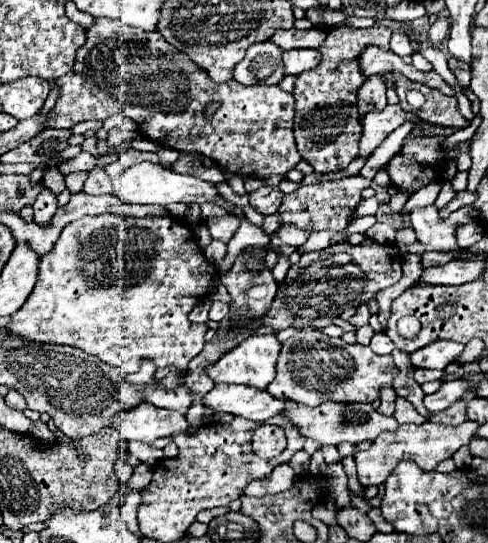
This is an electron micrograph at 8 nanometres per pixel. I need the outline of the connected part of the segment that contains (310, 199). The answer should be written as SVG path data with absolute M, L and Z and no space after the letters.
M356 175L356 177L344 177L340 181L318 181L314 185L300 187L298 191L294 191L290 195L284 195L282 207L278 209L280 217L282 217L282 223L294 223L300 229L314 227L316 231L322 231L322 229L344 231L348 221L350 221L350 211L354 211L354 207L362 201L360 191L370 187L370 185L372 185L370 179L364 179L362 175Z

